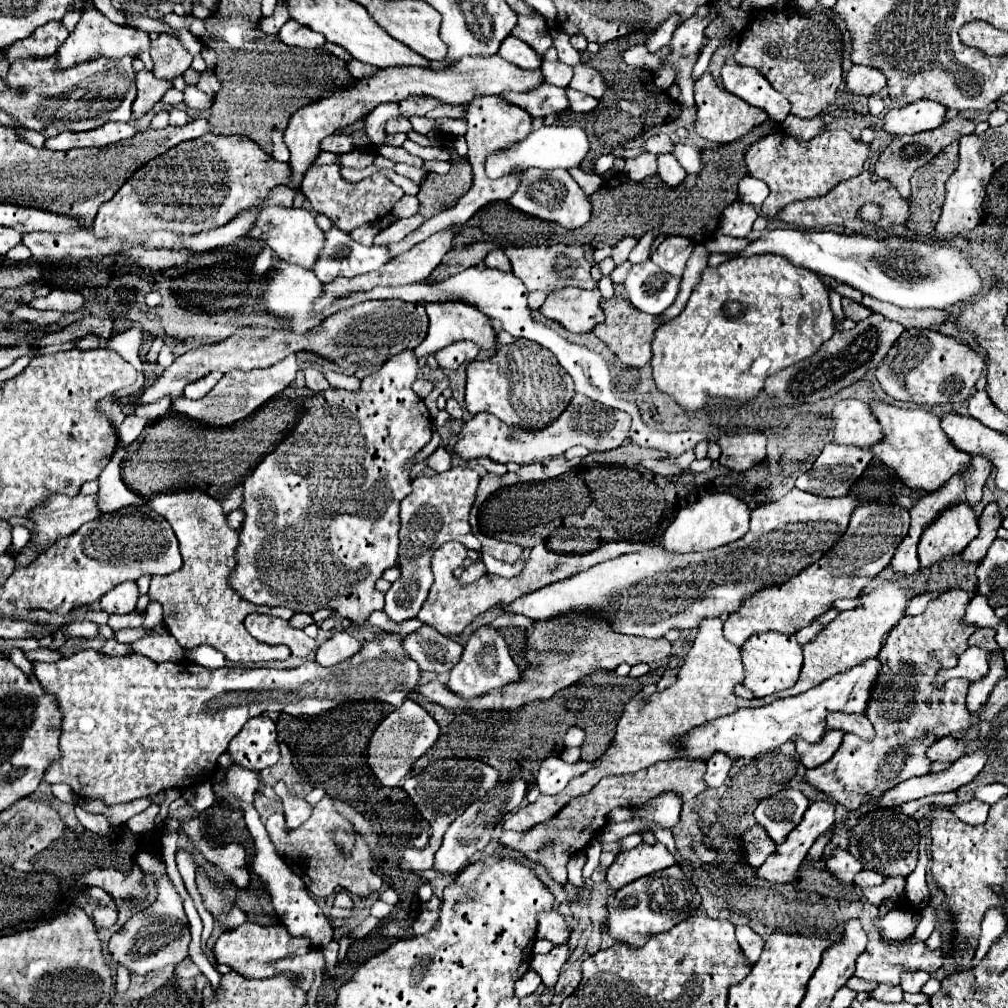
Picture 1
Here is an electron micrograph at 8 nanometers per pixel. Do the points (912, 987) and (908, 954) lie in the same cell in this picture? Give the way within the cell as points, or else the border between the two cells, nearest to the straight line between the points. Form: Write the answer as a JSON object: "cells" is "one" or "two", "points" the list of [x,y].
{"cells":"two","points":[[900,984],[900,976],[905,971],[914,971],[917,969],[922,969],[923,971],[928,971],[930,974]]}

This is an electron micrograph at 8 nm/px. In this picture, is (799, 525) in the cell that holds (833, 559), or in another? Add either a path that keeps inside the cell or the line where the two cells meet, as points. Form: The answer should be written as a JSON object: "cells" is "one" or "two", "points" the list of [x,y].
{"cells":"two","points":[[804,569],[819,561],[824,553],[827,553],[831,547],[837,544],[837,541],[841,539],[845,532]]}

